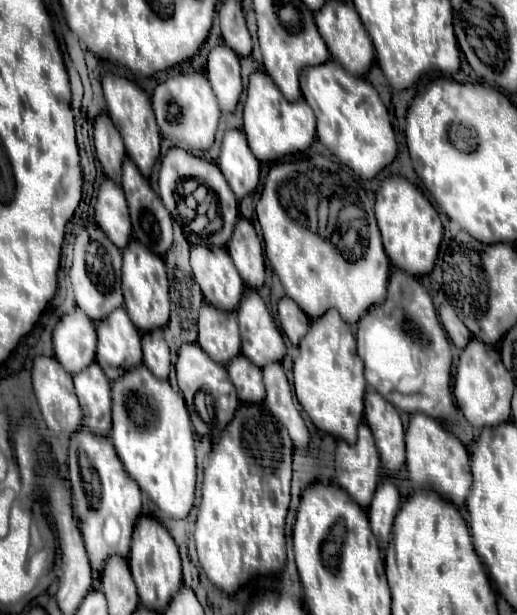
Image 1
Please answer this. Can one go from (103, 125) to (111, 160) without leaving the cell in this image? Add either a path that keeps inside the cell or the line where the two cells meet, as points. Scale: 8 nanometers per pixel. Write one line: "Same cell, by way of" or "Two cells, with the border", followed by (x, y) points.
Same cell, by way of (106, 149), (112, 156)

